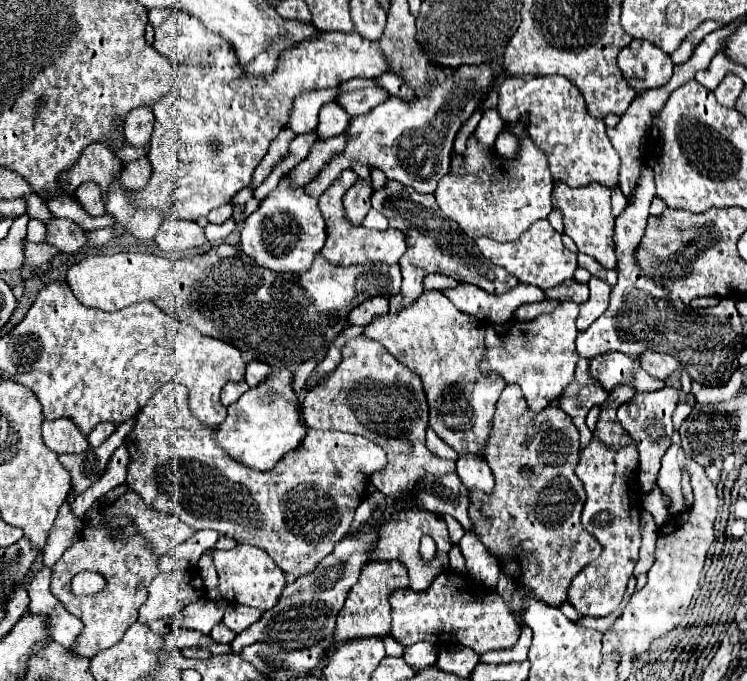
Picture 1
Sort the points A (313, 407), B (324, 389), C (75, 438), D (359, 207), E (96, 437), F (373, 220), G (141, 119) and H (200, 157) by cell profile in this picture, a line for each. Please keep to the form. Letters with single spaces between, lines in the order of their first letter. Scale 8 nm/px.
A B
C
D
E
F
G
H

